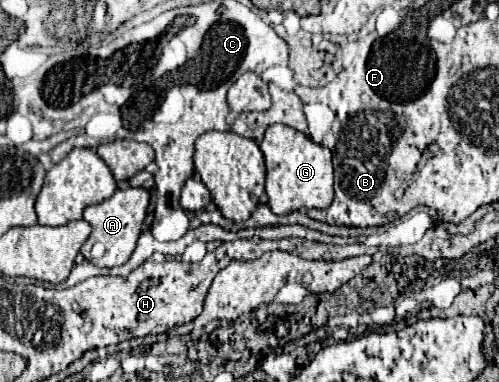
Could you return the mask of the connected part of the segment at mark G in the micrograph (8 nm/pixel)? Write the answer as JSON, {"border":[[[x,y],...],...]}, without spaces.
{"border":[[[270,125],[260,143],[266,161],[266,195],[268,207],[276,215],[286,215],[298,209],[324,209],[334,199],[334,169],[330,149],[316,145],[306,135],[286,125]]]}

